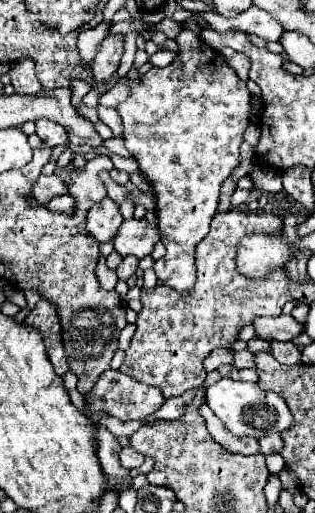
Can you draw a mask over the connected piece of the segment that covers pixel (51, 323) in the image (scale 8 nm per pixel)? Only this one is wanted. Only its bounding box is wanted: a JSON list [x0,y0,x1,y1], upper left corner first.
[23,300,69,376]

